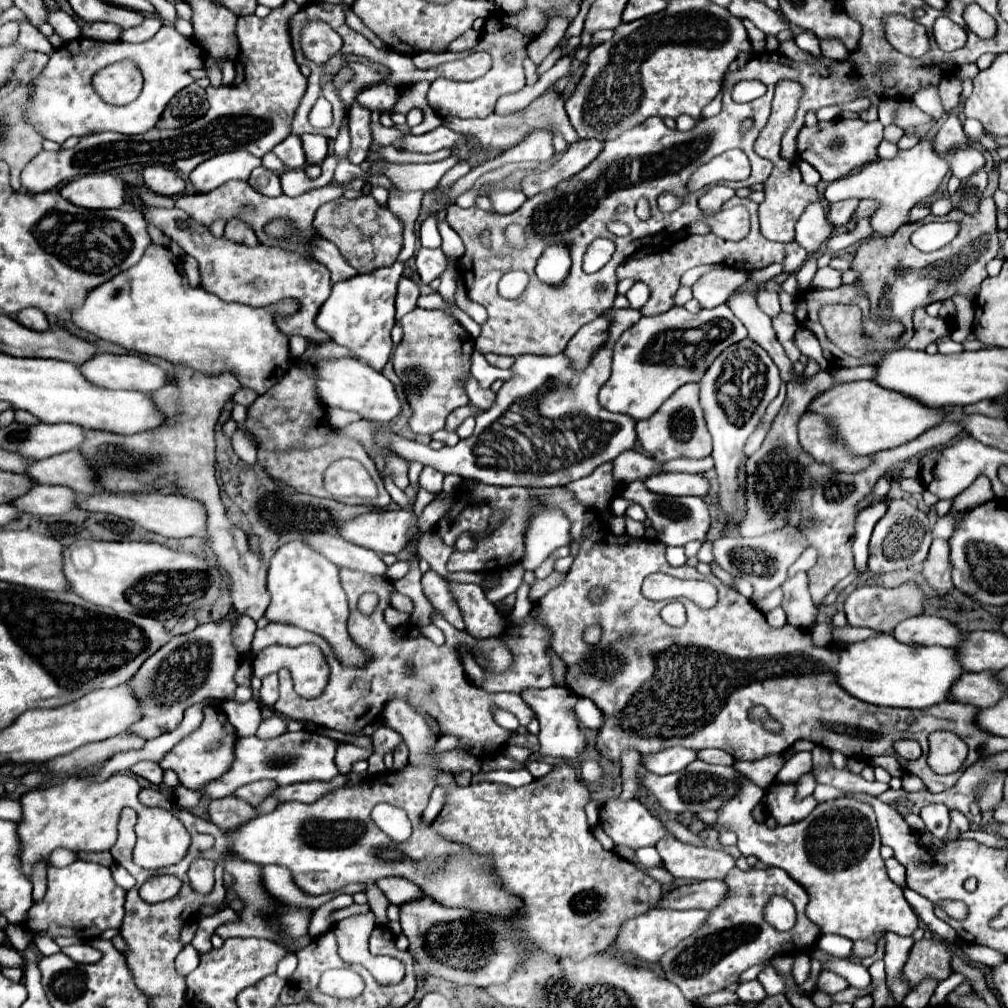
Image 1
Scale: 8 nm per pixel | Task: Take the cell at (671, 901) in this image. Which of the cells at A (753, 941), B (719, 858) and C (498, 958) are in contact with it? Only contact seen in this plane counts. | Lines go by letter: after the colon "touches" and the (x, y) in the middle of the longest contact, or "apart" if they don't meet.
A: touches (724, 897)
B: touches (703, 880)
C: touches (660, 899)

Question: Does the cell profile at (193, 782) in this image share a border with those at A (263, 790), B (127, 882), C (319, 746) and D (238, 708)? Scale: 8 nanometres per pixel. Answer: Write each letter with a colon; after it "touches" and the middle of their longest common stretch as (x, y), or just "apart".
A: apart
B: apart
C: touches (230, 767)
D: touches (229, 719)

